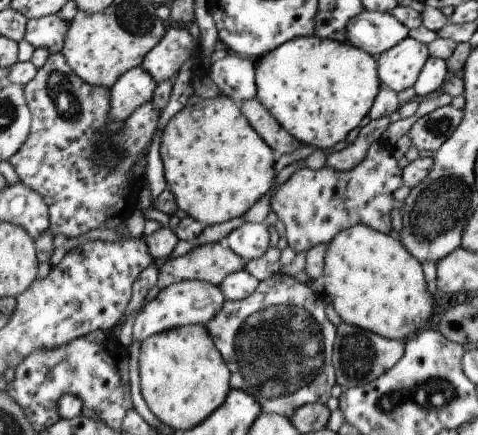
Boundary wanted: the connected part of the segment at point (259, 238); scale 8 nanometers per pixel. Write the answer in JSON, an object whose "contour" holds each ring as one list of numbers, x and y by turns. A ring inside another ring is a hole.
{"contour":[[264,222,244,223,234,229,224,239,223,244,247,262,263,256,269,248,268,241,268,232]]}

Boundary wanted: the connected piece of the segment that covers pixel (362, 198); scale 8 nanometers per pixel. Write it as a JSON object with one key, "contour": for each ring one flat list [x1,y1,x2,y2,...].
{"contour":[[378,140,369,146,363,160,347,172,337,172,327,166,293,172,271,196,271,210,285,225,287,247,295,254,305,253,317,244,329,244,339,232,357,224,388,234,389,211,398,206,393,192,402,186,401,169,391,154,391,145]]}

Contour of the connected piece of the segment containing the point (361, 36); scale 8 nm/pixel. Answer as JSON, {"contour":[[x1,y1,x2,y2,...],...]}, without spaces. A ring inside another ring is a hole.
{"contour":[[363,10,345,24,347,43,369,54,375,62,385,50,408,38,407,32,390,13,382,11]]}

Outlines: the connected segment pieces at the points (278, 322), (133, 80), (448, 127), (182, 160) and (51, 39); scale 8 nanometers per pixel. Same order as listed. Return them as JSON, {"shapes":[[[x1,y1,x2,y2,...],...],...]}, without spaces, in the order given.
{"shapes":[[[282,272,257,284,254,292,241,301,225,300,221,309,204,325,215,349,229,372,229,387,251,396,265,413,289,419,295,408,308,403,326,403,334,382,331,362,335,327,325,316,322,295,299,284]],[[141,66,123,72,109,89,109,132,119,132,125,118,135,111,137,106,152,100,156,83]],[[446,105,435,108,411,124,411,128,406,133,407,137,417,151,436,152,457,128,461,116,462,110,457,110,453,106]],[[221,94,176,112,159,139,167,190,177,208,203,226,241,217,275,182,271,150,243,118,239,105]],[[56,14,31,18,25,24,23,39,34,49,45,48,49,54,61,52,68,23]]]}

